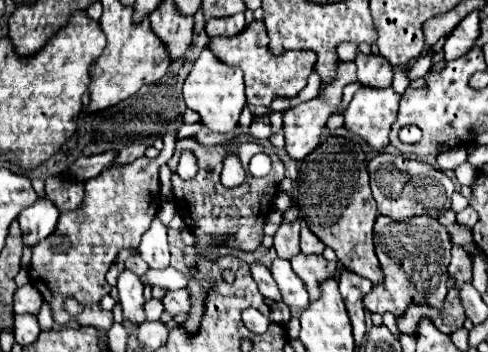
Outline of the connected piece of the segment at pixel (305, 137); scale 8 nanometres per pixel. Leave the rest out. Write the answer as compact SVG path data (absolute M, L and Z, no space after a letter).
M338 60L336 66L336 80L332 80L332 84L322 84L318 90L318 96L302 102L300 106L294 106L290 110L284 112L284 136L286 136L286 152L296 158L296 160L304 160L306 154L312 152L312 148L318 146L320 142L320 132L326 124L326 120L330 118L330 114L340 106L342 102L342 90L344 86L352 84L357 81L356 77L357 67L354 61L342 62Z

